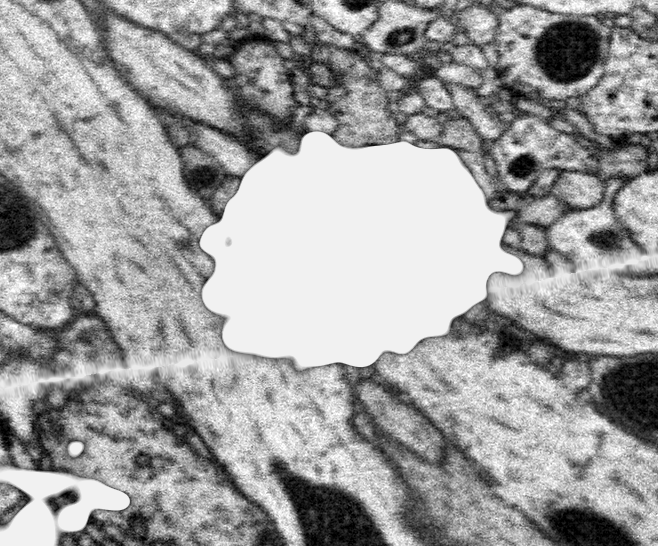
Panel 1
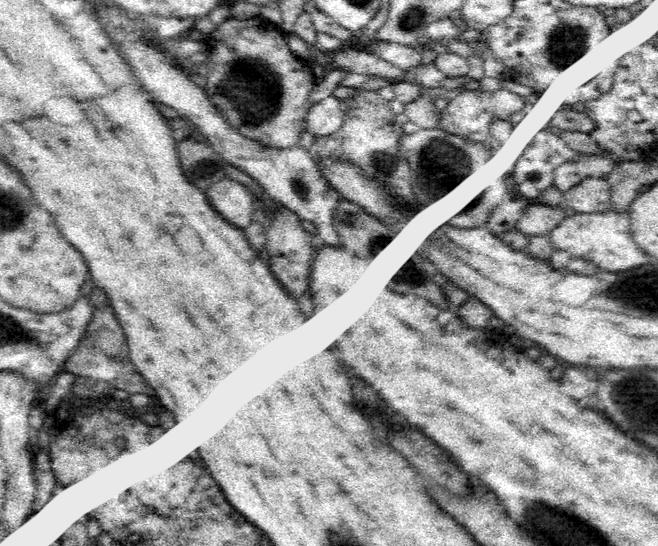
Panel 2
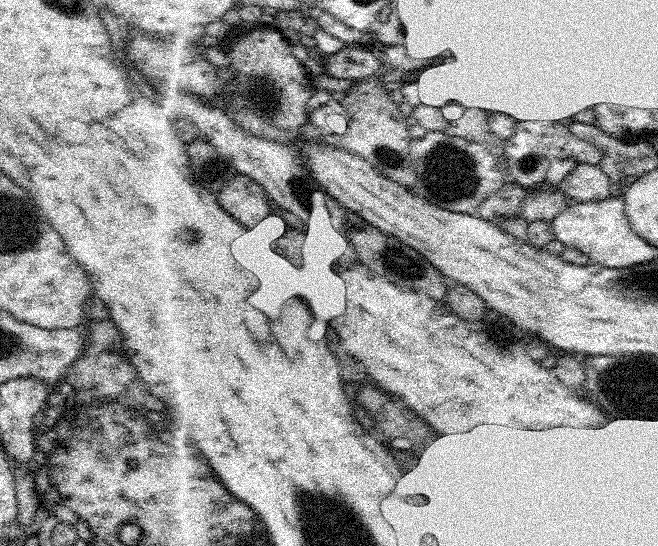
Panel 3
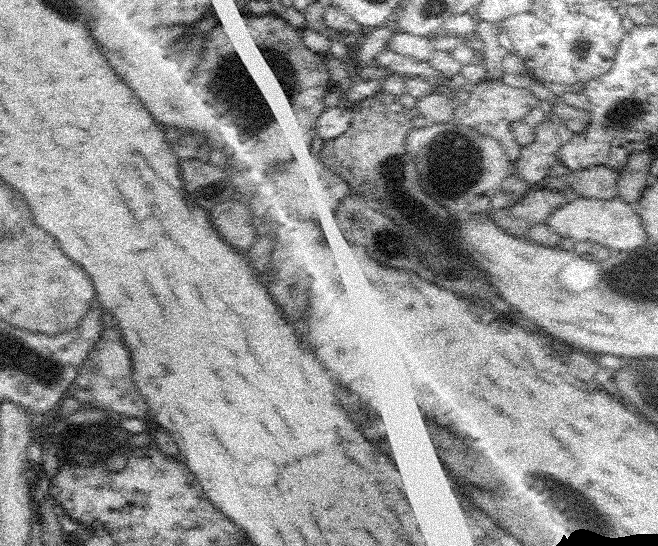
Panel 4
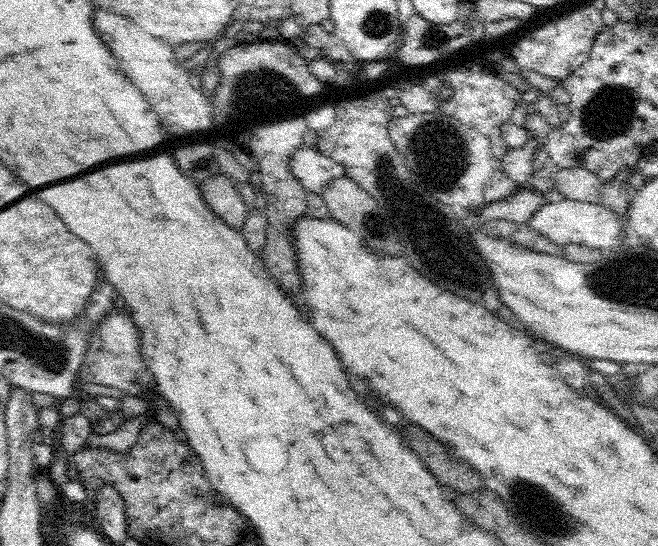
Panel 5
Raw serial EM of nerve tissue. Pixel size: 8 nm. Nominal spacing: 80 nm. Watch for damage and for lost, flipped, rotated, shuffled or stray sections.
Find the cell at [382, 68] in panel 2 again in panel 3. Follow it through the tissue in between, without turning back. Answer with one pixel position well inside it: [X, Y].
[348, 63]

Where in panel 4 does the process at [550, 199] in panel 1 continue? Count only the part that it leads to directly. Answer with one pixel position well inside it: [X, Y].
[539, 204]

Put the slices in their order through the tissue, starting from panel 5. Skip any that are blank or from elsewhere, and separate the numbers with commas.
5, 4, 2, 3, 1

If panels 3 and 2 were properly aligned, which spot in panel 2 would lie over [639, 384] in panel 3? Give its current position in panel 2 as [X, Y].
[643, 395]

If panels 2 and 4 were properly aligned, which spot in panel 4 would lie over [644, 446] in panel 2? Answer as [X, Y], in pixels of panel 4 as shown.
[652, 426]

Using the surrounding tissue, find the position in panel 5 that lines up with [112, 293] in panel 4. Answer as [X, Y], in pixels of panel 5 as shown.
[114, 271]

